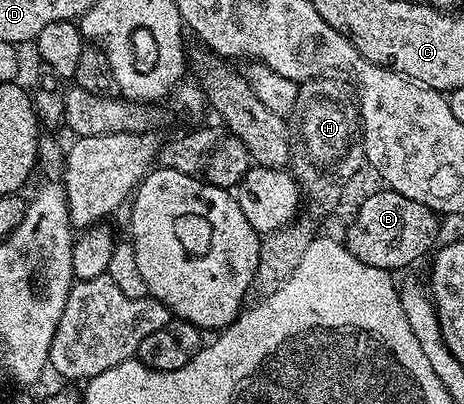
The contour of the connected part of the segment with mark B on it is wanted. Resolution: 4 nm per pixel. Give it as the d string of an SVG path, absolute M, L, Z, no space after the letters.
M390 188L382 189L369 195L360 204L359 211L352 216L351 223L347 226L345 245L349 253L361 260L361 264L396 272L395 270L413 265L418 258L426 259L436 249L440 241L441 218L434 210L425 208L425 204L409 200L409 196L401 196Z

